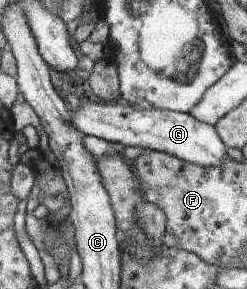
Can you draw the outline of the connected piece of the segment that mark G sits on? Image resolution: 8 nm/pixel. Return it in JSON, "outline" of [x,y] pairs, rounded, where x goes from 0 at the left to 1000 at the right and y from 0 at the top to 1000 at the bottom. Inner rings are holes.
{"outline":[[[356,343],[320,381],[283,388],[291,422],[340,464],[502,498],[502,509],[567,509],[644,522],[737,557],[818,578],[891,574],[919,543],[907,498],[874,464],[866,436],[785,415],[761,391],[648,384],[623,374],[559,381],[486,353],[433,360],[421,349]]]}

